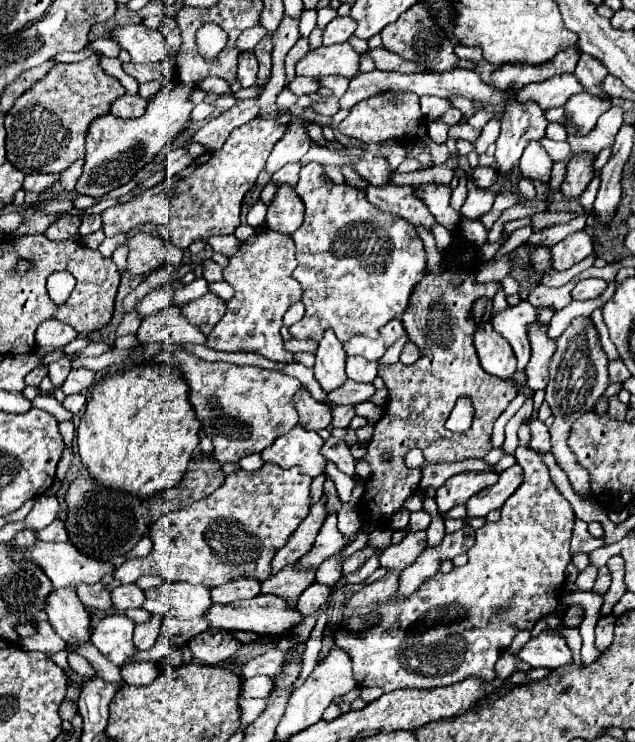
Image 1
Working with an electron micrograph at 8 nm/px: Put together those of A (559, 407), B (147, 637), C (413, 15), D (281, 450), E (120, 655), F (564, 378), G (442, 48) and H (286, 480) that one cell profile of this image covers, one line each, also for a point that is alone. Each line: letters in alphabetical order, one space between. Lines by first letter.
A F
B
C G
D
E
H

